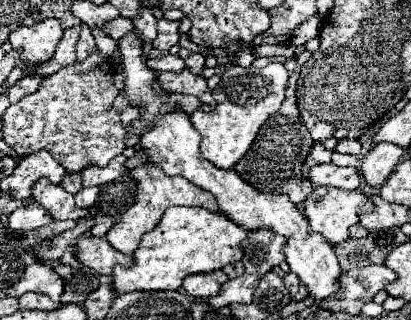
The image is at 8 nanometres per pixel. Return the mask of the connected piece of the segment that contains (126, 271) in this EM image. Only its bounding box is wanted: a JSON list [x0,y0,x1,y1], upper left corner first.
[112,206,250,294]

